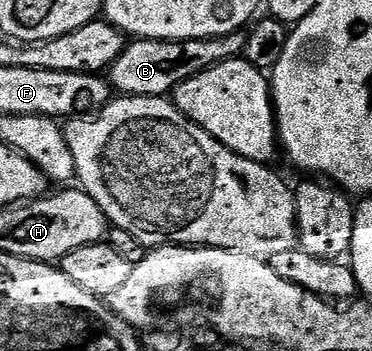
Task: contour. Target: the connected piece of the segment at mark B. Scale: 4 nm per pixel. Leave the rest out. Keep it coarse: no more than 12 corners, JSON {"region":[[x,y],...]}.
{"region":[[245,35],[132,40],[110,68],[129,98],[163,98],[244,53]]}

